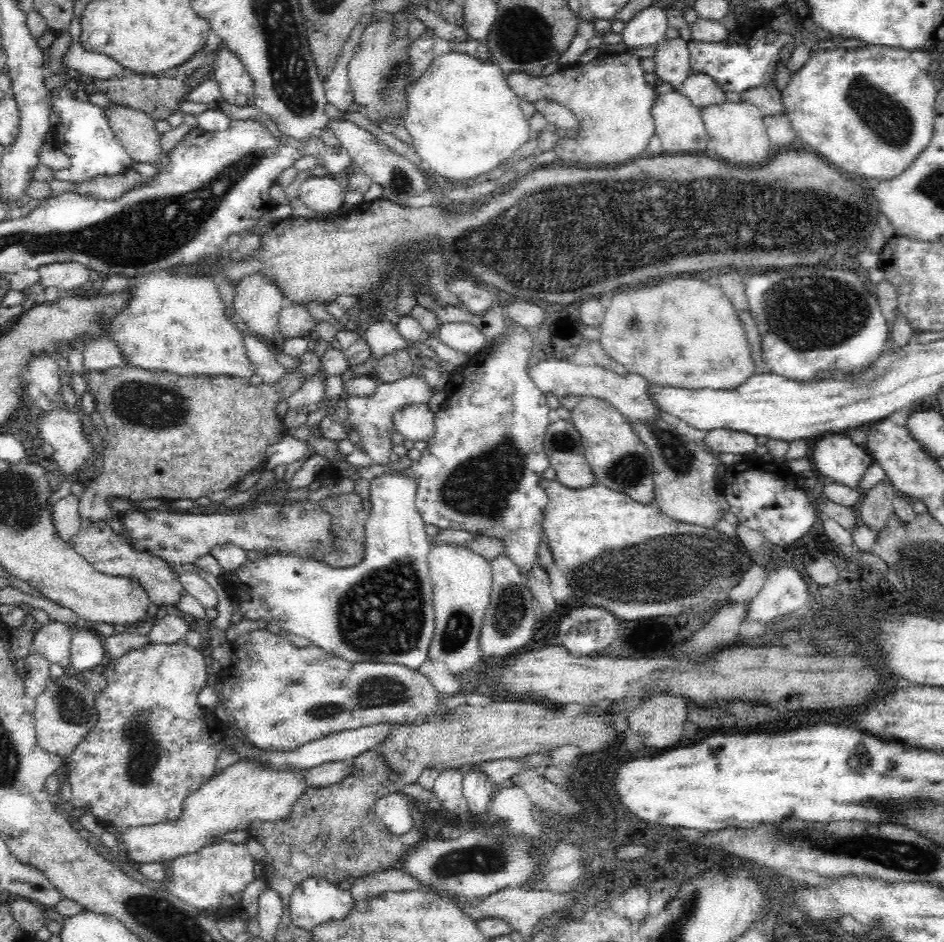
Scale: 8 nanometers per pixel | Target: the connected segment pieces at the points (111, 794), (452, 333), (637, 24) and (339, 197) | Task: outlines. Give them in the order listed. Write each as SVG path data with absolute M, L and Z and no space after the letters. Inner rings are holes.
M185 640L176 644L148 643L139 649L132 649L124 656L109 662L103 672L107 678L106 688L100 693L95 693L96 709L100 722L78 744L78 748L74 750L72 756L65 759L64 766L70 766L70 772L64 772L64 774L66 774L65 777L72 787L71 802L77 812L84 813L87 819L92 820L96 825L113 826L118 832L127 831L130 827L143 827L144 825L155 825L156 823L167 823L168 821L175 823L179 819L180 812L183 809L181 808L183 800L188 795L196 792L202 784L206 784L208 780L216 776L216 763L223 748L220 728L212 728L212 724L204 723L202 718L204 718L205 709L196 701L200 689L209 684L210 673L207 651L194 648L188 645Z
M442 323L437 327L435 334L444 344L468 356L482 352L487 347L486 337L470 323Z
M650 5L637 12L632 20L625 24L621 42L627 52L642 47L656 47L664 40L668 27L665 9Z
M310 176L300 185L298 197L310 210L330 212L342 205L344 194L342 186L331 176Z

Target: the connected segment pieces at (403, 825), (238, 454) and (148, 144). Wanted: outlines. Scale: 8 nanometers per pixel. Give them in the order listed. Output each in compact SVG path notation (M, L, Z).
M400 792L383 796L376 801L373 814L380 819L386 828L395 835L401 835L414 827L410 801Z
M307 351L300 358L300 372L296 372L296 374L286 373L286 376L284 376L275 387L264 382L259 388L250 385L249 380L243 380L243 378L236 378L234 376L177 376L174 375L174 373L165 371L144 371L137 367L110 368L110 370L106 370L106 372L88 372L86 380L88 380L88 386L90 386L90 390L92 390L92 396L94 396L94 402L96 402L95 409L102 414L102 418L104 418L104 422L106 422L106 426L108 426L108 438L106 438L105 442L108 446L102 451L106 460L106 466L104 466L103 471L96 476L95 480L90 480L88 482L84 492L78 498L78 513L80 517L86 522L104 521L108 518L111 519L111 517L115 517L116 515L111 506L106 502L109 496L122 496L130 500L130 502L143 501L151 498L170 501L182 499L197 500L200 496L210 496L221 490L236 488L239 481L244 478L244 476L255 470L258 472L262 470L267 457L268 448L273 444L278 444L286 434L280 416L276 415L276 402L282 400L282 398L290 397L296 390L301 388L302 384L305 383L305 377L313 377L316 375L321 365L318 356Z
M115 102L102 107L102 113L106 115L110 129L134 163L163 160L160 145L161 134L156 130L156 120L141 110Z

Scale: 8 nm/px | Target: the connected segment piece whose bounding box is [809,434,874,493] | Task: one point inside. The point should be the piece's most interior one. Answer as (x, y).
(838, 458)

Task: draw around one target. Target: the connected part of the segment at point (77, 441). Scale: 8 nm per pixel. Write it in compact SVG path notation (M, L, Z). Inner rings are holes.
M65 406L63 411L44 413L44 416L40 416L39 420L39 435L43 441L49 442L54 449L52 459L56 461L57 466L62 471L58 489L54 491L50 499L51 504L56 501L65 498L71 493L71 486L75 482L73 473L76 470L82 469L82 466L86 466L86 462L90 460L90 456L94 454L90 441L86 440L88 435L85 432L86 420L84 411L80 406L76 406L73 411L70 412L68 407Z

